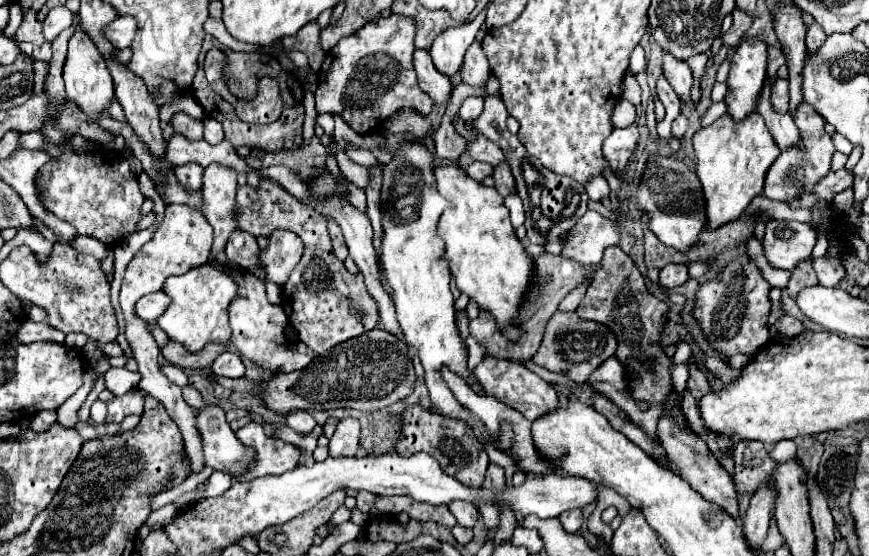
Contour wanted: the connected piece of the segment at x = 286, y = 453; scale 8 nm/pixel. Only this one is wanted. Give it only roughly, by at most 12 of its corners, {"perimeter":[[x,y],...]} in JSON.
{"perimeter":[[251,422],[235,432],[255,450],[239,482],[283,474],[299,464],[301,450],[267,438]]}

